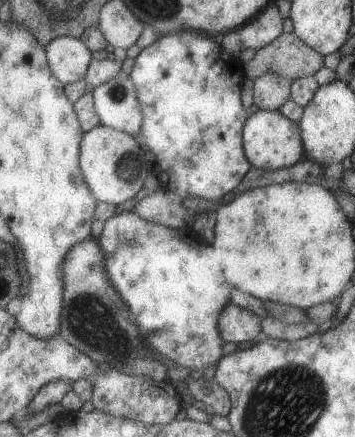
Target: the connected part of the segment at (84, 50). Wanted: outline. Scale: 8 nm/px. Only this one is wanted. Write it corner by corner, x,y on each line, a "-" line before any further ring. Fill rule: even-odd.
58,37
46,47
50,68
65,85
86,78
93,59
90,47
81,37

